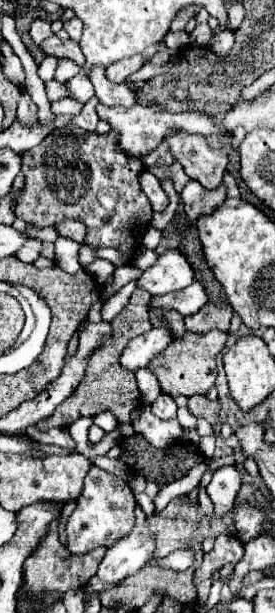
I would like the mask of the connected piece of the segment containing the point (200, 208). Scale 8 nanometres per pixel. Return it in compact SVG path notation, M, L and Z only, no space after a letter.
M189 181L181 191L181 199L185 205L185 213L191 223L195 223L201 215L211 215L219 205L227 199L227 187L221 183L217 189L203 189L197 181Z

